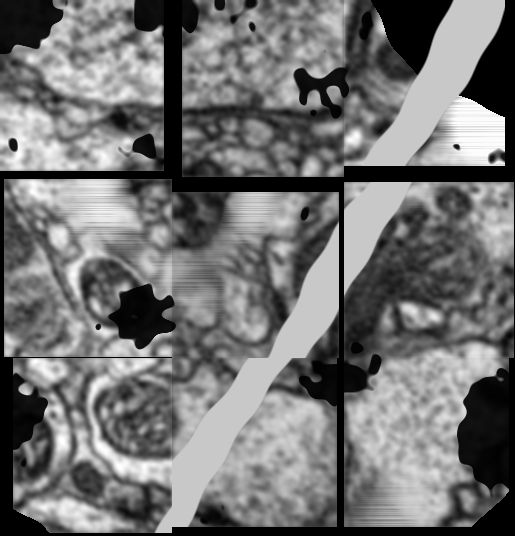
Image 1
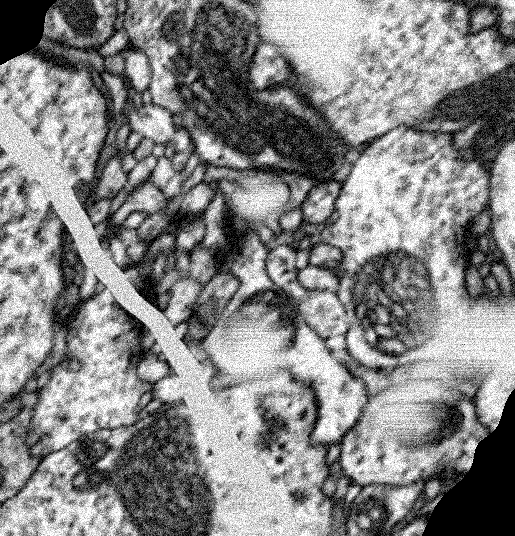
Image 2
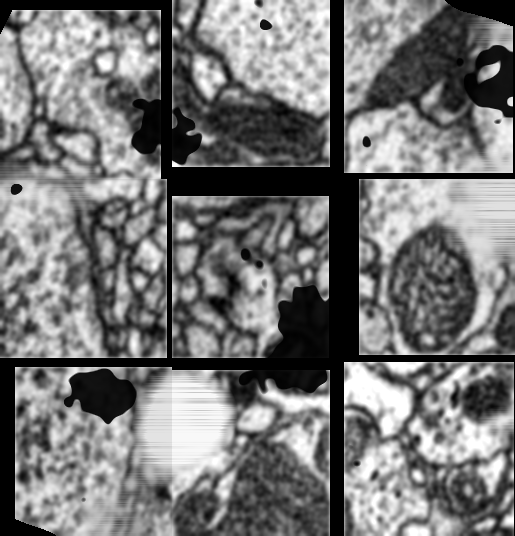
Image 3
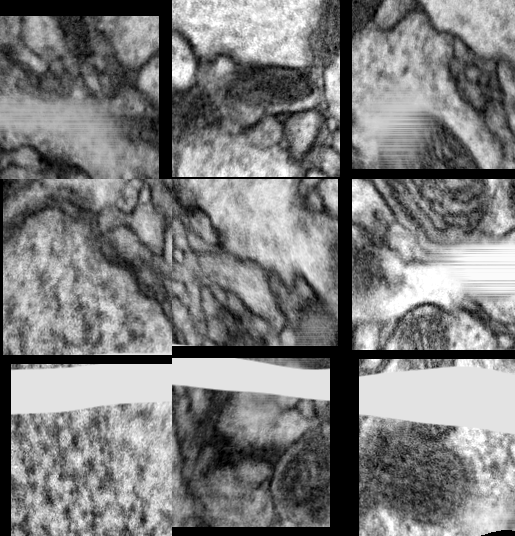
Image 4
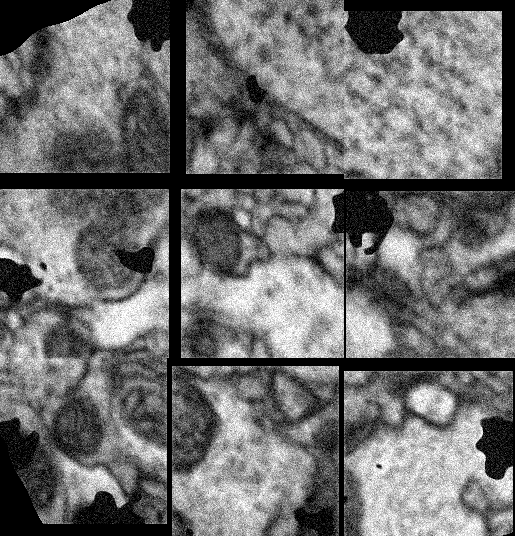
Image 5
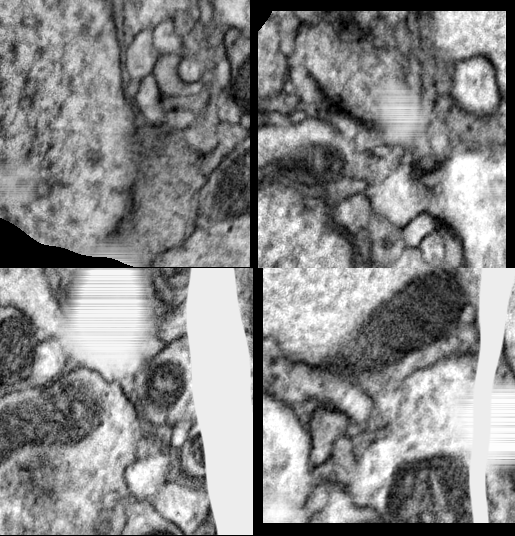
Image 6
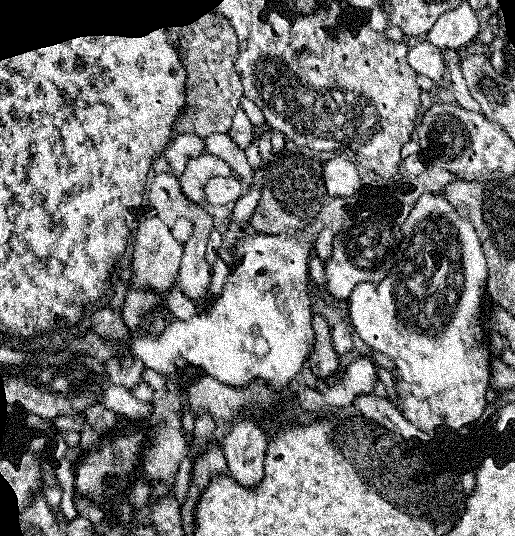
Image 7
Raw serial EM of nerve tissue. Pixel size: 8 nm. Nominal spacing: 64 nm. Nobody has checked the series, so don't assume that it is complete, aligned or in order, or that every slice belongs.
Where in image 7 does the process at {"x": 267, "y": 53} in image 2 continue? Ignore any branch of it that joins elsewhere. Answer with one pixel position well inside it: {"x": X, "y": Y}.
{"x": 243, "y": 450}

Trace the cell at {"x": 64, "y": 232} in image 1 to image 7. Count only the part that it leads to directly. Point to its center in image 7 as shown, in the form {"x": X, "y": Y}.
{"x": 342, "y": 178}

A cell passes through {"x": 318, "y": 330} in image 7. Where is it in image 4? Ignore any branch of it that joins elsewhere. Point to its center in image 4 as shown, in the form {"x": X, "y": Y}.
{"x": 302, "y": 126}

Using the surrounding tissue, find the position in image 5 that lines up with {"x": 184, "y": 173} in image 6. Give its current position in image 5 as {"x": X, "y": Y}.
{"x": 205, "y": 107}

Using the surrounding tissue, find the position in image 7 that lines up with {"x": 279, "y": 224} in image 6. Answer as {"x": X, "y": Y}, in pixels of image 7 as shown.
{"x": 42, "y": 308}

